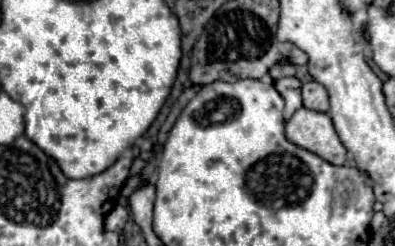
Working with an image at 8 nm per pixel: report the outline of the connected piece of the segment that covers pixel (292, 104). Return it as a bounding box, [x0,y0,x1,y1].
[274,77,302,121]

